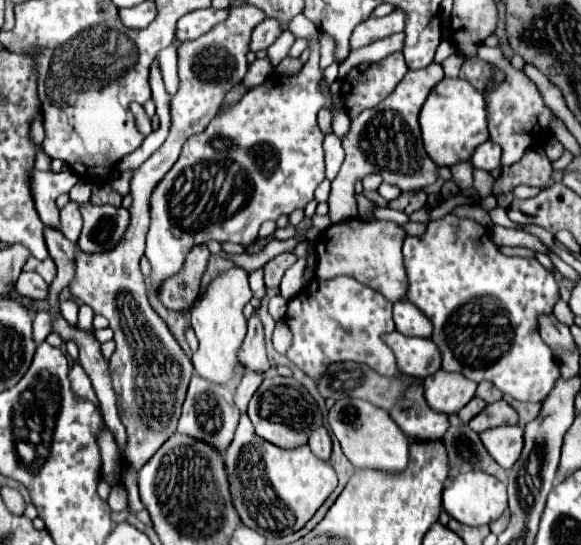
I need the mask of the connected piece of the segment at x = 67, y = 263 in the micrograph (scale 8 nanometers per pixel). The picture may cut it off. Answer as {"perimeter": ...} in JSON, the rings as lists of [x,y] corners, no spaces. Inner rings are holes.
{"perimeter":[[[46,227],[44,237],[46,237],[50,257],[54,259],[56,267],[58,267],[58,275],[56,275],[54,283],[50,285],[48,303],[58,305],[58,295],[60,295],[62,287],[66,287],[72,281],[72,255],[74,255],[76,247],[74,247],[74,243],[68,243],[68,239],[64,239],[64,235],[54,227]]]}

